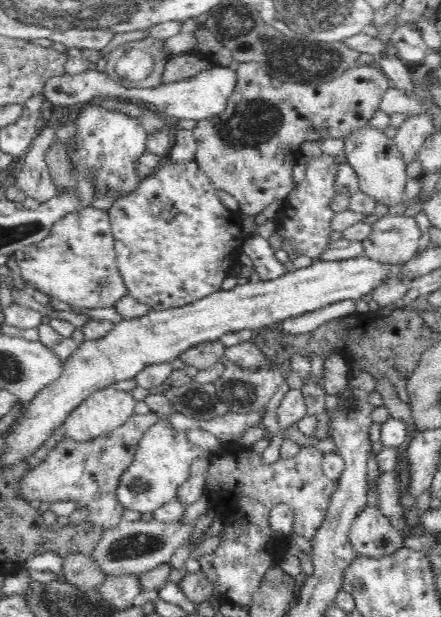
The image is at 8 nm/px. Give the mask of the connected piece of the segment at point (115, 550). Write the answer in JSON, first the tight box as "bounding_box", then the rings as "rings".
{"bounding_box":[89,518,194,576],"rings":[[[122,518],[117,525],[104,529],[104,534],[100,536],[96,548],[89,556],[104,576],[120,576],[120,574],[139,576],[164,563],[169,563],[176,550],[190,538],[192,530],[194,523],[181,524],[179,520],[160,522],[152,519],[145,522],[139,519],[129,522]]]}

